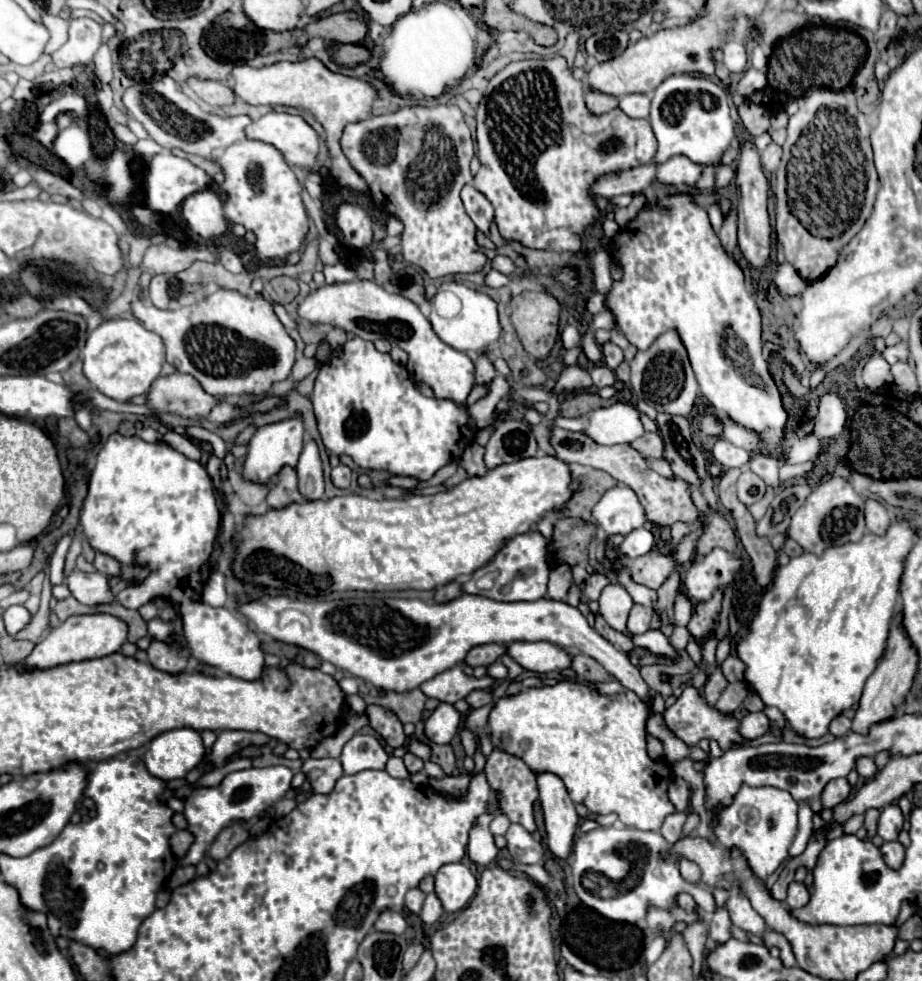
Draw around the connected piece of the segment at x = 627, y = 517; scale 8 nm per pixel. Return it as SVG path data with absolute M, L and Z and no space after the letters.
M616 485L596 503L592 519L608 535L628 535L644 525L646 515L636 493L626 485Z

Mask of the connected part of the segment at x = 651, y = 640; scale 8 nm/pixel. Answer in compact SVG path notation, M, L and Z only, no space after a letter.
M650 629L650 631L642 633L642 635L632 635L632 643L634 643L636 647L648 649L648 651L654 653L654 655L676 659L674 647L668 643L668 639L666 639L660 631L652 631L652 629Z

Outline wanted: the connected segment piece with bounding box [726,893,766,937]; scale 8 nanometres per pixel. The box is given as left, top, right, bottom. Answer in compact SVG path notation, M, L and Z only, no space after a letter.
M738 893L730 895L728 901L726 901L726 911L730 913L730 919L736 927L748 931L748 933L754 933L754 935L762 935L766 931L766 923L764 919L752 909L750 901Z

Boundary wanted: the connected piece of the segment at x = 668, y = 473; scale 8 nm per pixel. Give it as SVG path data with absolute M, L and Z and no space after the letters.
M650 457L650 459L648 459L648 467L650 467L652 471L664 475L664 477L672 477L672 469L670 469L670 465L666 463L666 459L662 459L662 457L660 457L660 459Z

